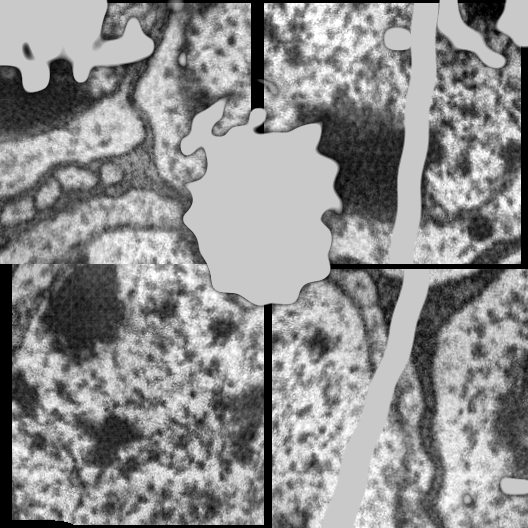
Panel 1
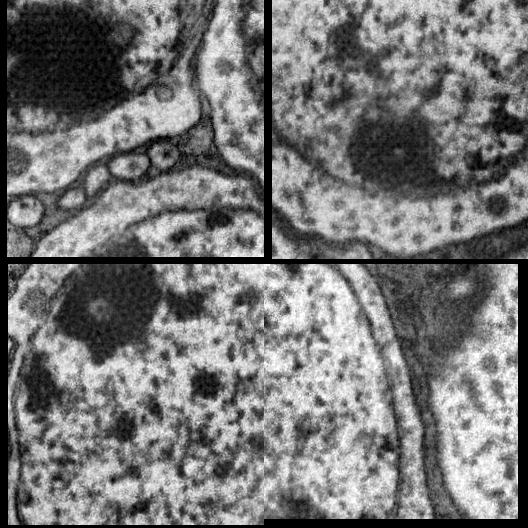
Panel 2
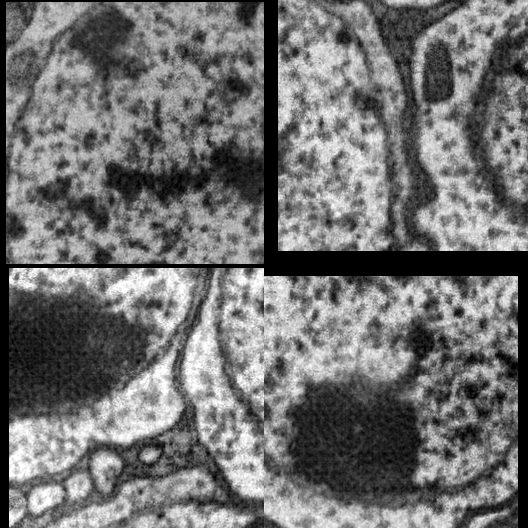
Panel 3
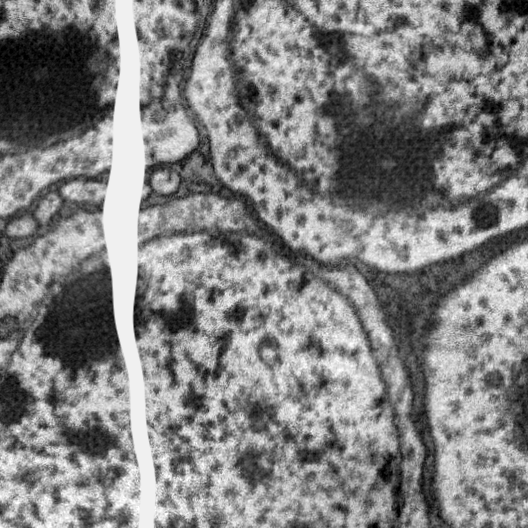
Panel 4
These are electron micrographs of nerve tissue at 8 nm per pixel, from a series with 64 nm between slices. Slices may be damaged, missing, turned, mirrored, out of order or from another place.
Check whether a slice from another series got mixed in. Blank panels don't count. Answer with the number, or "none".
none

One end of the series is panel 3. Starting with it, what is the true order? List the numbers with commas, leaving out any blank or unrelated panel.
3, 1, 4, 2

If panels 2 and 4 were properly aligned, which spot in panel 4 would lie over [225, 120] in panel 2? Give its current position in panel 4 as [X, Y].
[222, 142]

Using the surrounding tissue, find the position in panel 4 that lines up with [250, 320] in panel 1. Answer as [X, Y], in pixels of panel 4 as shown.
[250, 332]

